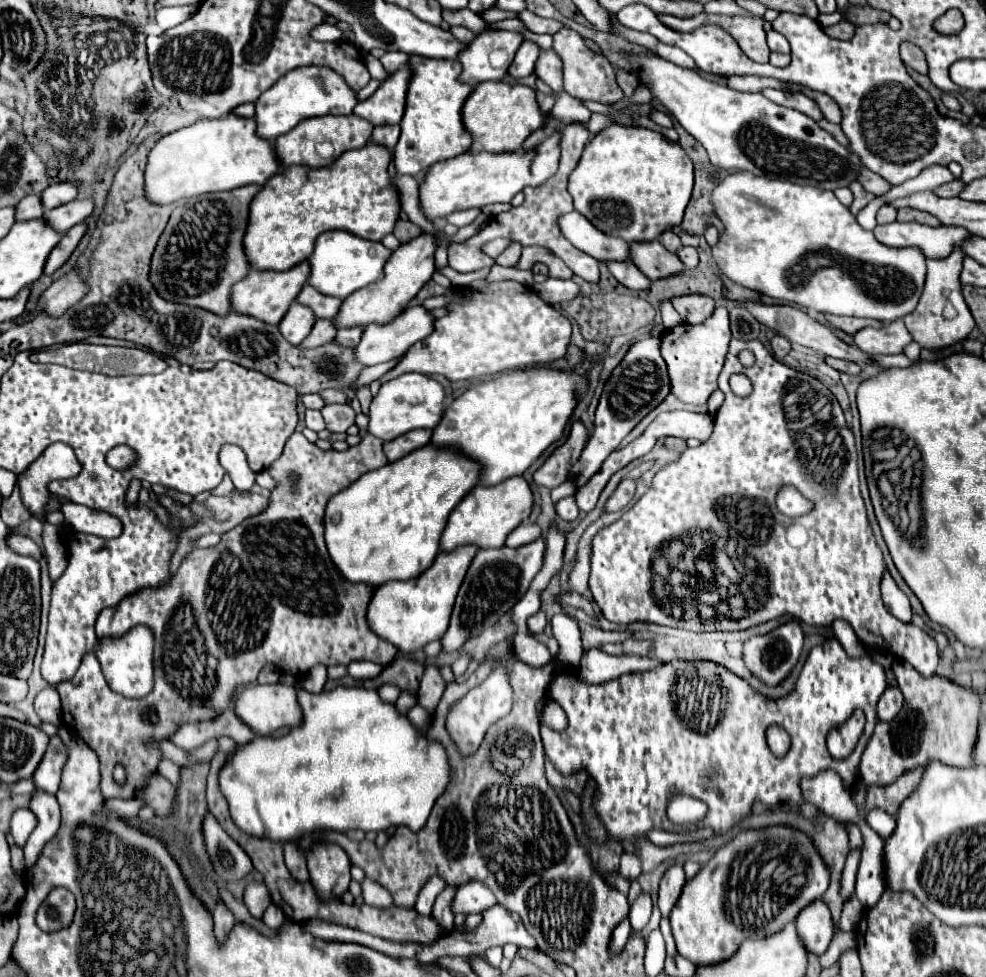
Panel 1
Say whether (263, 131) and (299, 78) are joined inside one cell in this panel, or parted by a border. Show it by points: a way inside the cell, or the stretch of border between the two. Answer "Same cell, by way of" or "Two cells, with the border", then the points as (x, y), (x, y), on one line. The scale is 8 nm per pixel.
Same cell, by way of (266, 130), (269, 114), (288, 106)

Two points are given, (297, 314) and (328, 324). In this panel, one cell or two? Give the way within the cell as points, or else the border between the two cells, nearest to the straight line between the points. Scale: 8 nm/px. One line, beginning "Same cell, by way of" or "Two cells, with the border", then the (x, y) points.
Two cells, with the border (299, 346), (299, 344), (302, 343), (302, 341), (304, 341), (304, 339), (306, 339), (308, 335), (310, 335), (311, 330), (314, 328), (317, 319)

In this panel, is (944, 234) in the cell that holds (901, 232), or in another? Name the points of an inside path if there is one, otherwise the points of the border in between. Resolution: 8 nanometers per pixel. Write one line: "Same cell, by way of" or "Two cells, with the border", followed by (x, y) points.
Same cell, by way of (923, 238)

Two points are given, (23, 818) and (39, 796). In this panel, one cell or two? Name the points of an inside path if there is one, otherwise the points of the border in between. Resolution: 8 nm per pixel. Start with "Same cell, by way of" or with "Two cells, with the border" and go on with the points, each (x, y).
Two cells, with the border (23, 848), (26, 846), (28, 837), (32, 834), (33, 828), (36, 828), (36, 825), (38, 824), (37, 817), (34, 815), (33, 810), (29, 808)

